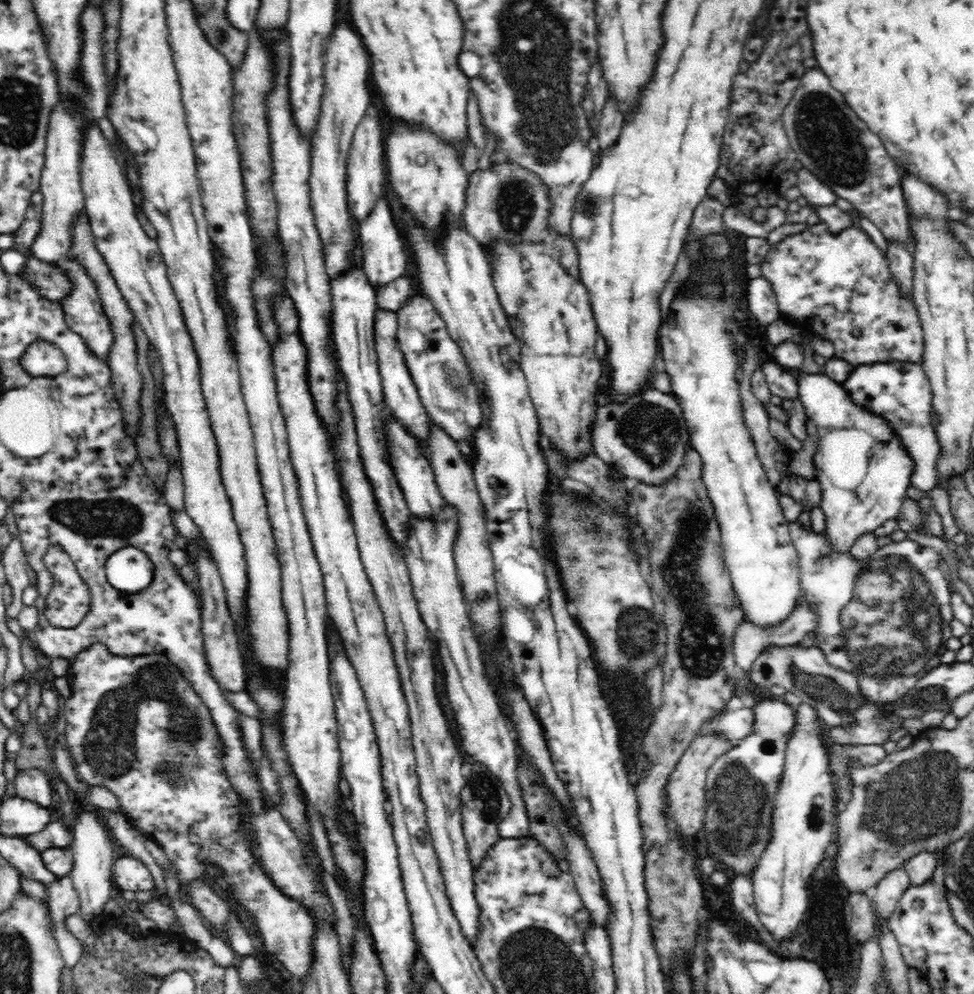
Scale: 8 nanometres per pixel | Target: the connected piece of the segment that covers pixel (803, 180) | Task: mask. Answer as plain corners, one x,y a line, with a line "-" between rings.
802,167
797,172
796,187
800,194
806,199
806,205
816,210
818,207
835,205
838,200
837,194
830,190
830,187
814,174
810,173
806,167

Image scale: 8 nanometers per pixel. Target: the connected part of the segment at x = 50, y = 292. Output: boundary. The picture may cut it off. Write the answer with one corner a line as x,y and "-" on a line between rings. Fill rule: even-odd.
33,254
25,260
24,270
20,271
25,280
43,298
61,304
72,294
74,285
72,281
64,275
58,263
40,261

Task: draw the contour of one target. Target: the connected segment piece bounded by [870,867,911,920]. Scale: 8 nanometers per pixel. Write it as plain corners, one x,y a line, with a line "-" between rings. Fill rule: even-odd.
903,867
891,870
878,882
877,887
871,891
870,899
873,900
873,908
877,910
879,920
890,918
890,914
910,886
911,880

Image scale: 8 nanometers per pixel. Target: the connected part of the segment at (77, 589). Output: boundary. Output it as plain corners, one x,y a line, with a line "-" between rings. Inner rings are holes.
52,544
43,557
43,564
53,581
50,586
51,591
46,595
45,610
42,614
48,618
52,626
58,628
72,628
80,624
89,610
90,591
77,573
70,555
60,544

